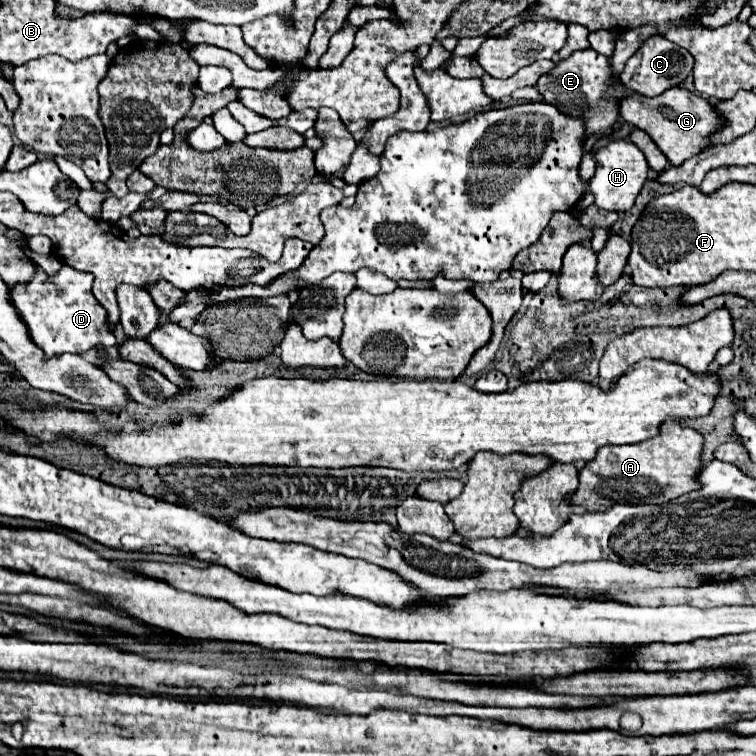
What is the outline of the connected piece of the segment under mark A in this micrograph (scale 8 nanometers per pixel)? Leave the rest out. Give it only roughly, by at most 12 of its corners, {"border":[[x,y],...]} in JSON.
{"border":[[665,421],[601,447],[565,497],[585,511],[667,503],[699,487],[703,437]]}

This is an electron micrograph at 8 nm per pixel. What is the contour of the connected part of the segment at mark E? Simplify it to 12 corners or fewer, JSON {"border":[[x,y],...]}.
{"border":[[593,49],[557,61],[543,101],[609,135],[629,93]]}

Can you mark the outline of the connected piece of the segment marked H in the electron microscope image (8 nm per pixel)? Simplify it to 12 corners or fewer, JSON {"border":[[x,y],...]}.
{"border":[[631,141],[595,155],[589,179],[595,205],[629,211],[649,165]]}

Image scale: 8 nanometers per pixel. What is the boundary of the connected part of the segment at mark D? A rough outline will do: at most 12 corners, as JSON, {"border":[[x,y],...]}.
{"border":[[37,269],[11,289],[47,357],[117,343],[93,275]]}

